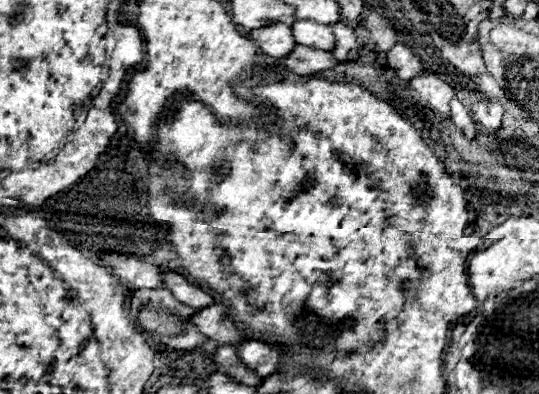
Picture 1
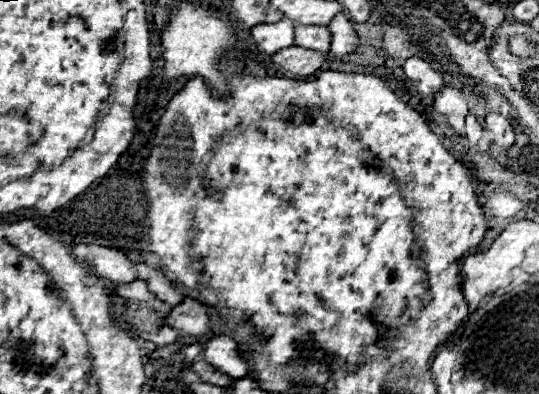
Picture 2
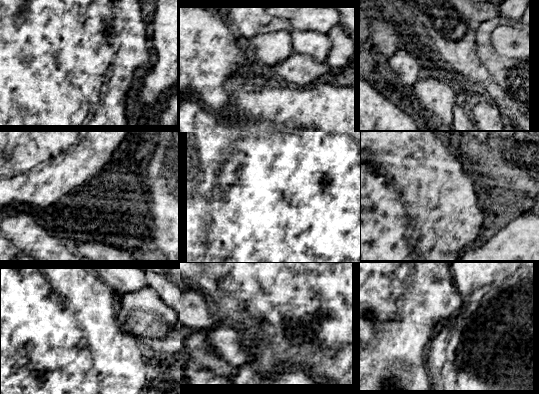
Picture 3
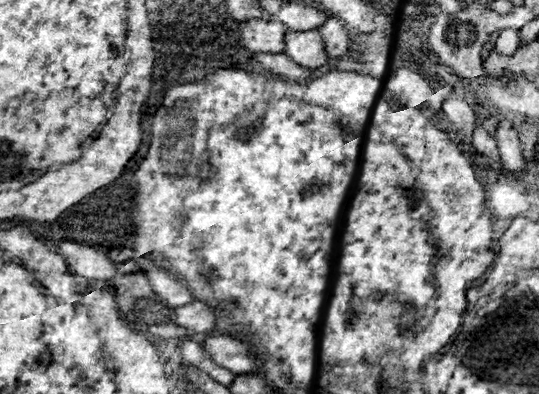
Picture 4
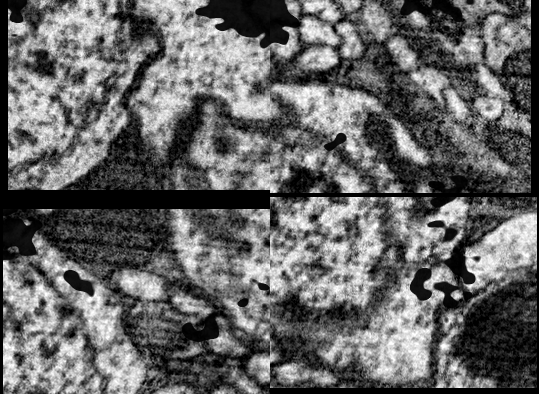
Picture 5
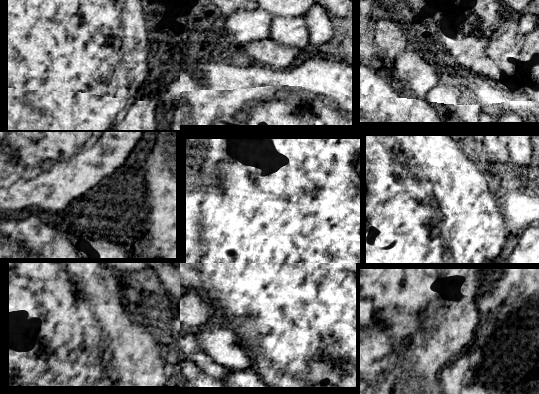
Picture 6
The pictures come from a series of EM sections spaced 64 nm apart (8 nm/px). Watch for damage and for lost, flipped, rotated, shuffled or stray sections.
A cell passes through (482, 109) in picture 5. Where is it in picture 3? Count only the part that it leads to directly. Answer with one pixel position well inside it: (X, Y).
(487, 119)

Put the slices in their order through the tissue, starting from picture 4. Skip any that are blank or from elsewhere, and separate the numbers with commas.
4, 6, 2, 3, 1, 5

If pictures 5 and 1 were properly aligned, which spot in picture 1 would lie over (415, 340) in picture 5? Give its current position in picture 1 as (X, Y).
(427, 347)

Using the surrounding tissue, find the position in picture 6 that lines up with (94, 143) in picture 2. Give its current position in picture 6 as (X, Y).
(101, 139)

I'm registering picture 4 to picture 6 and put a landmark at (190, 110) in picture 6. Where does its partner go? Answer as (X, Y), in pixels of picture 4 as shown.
(191, 123)

